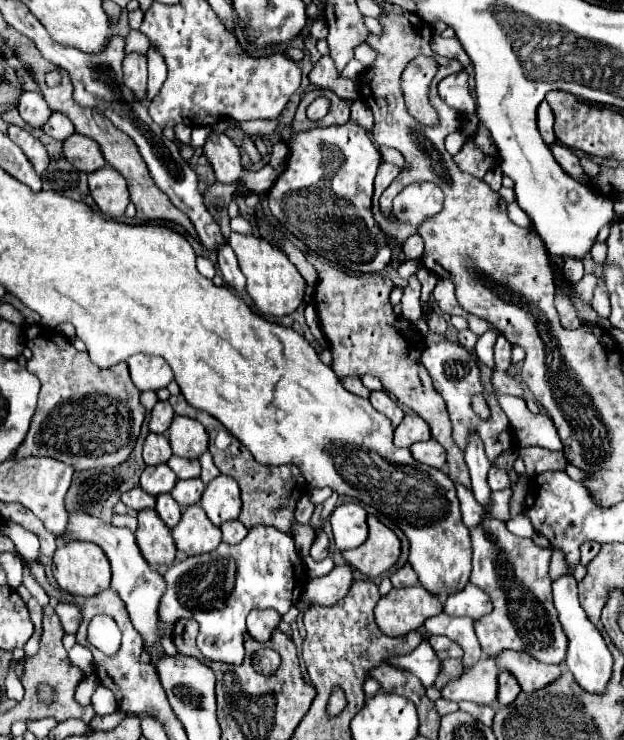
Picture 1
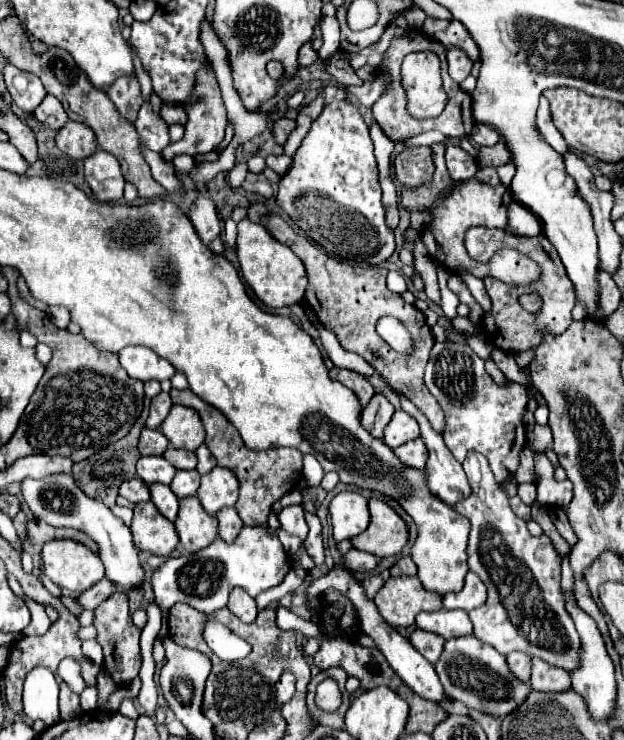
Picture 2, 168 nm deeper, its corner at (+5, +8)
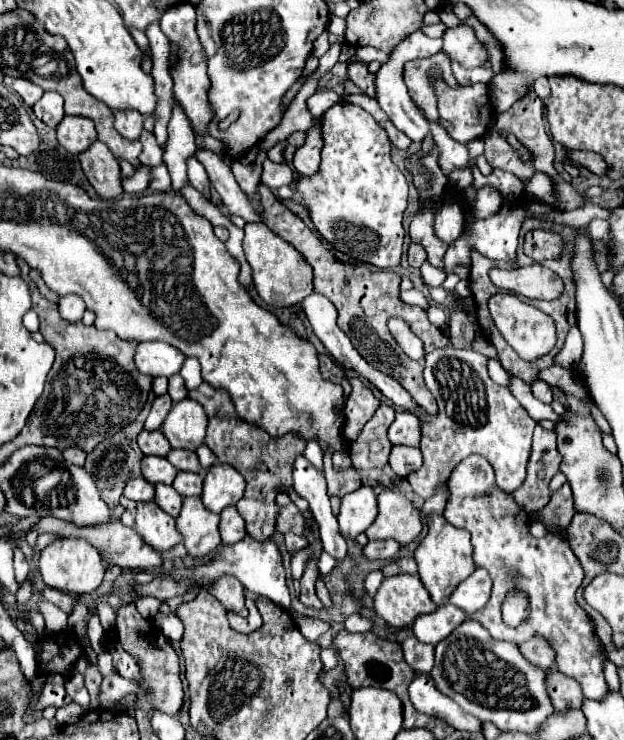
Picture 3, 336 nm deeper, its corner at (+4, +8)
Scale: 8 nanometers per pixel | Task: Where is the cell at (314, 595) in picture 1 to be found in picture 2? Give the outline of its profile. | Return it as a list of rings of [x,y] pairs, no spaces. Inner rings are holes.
[[[350,550],[346,556],[344,556],[344,560],[342,560],[342,564],[348,568],[348,570],[354,570],[354,572],[372,572],[378,564],[380,564],[380,560],[378,560],[378,556],[374,556],[374,554],[368,554],[368,552],[364,552],[364,550]]]

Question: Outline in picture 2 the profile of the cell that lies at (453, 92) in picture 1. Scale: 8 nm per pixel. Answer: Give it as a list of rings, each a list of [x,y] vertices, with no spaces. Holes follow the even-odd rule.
[[[446,46],[446,58],[448,58],[448,72],[450,72],[452,80],[460,84],[470,74],[472,60],[458,46]]]

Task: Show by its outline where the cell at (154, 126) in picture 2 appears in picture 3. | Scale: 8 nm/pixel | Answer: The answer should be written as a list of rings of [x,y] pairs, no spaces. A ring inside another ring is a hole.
[[[143,130],[141,144],[143,144],[143,152],[139,156],[141,164],[143,166],[159,166],[163,162],[163,148],[159,146],[155,134],[149,130]]]

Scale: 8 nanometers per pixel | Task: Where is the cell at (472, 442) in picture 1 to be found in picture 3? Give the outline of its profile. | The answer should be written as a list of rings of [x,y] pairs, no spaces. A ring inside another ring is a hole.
[[[473,454],[465,458],[451,472],[447,486],[449,500],[443,516],[453,526],[471,532],[473,562],[475,566],[485,568],[493,580],[489,602],[485,608],[471,614],[471,620],[477,620],[495,640],[515,642],[517,646],[535,634],[539,634],[539,638],[547,638],[555,650],[555,668],[575,678],[581,684],[585,698],[603,698],[607,694],[603,654],[591,632],[587,612],[575,600],[575,592],[583,580],[583,568],[569,544],[553,534],[547,534],[541,540],[529,534],[529,514],[515,504],[511,494],[495,486],[495,474],[483,456]],[[511,590],[525,590],[529,600],[529,618],[519,626],[507,626],[501,618],[503,598],[507,598]]]

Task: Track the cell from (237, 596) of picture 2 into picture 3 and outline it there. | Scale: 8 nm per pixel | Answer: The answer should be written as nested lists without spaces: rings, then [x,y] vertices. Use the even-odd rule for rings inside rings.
[[[223,576],[219,582],[215,582],[211,594],[229,610],[237,614],[247,614],[245,606],[245,588],[243,584],[233,576]]]

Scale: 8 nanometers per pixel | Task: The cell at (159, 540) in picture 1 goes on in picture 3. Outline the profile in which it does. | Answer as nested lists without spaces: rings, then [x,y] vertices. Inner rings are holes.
[[[139,502],[135,512],[135,528],[139,536],[159,552],[171,550],[181,542],[175,518],[165,514],[155,502]]]

